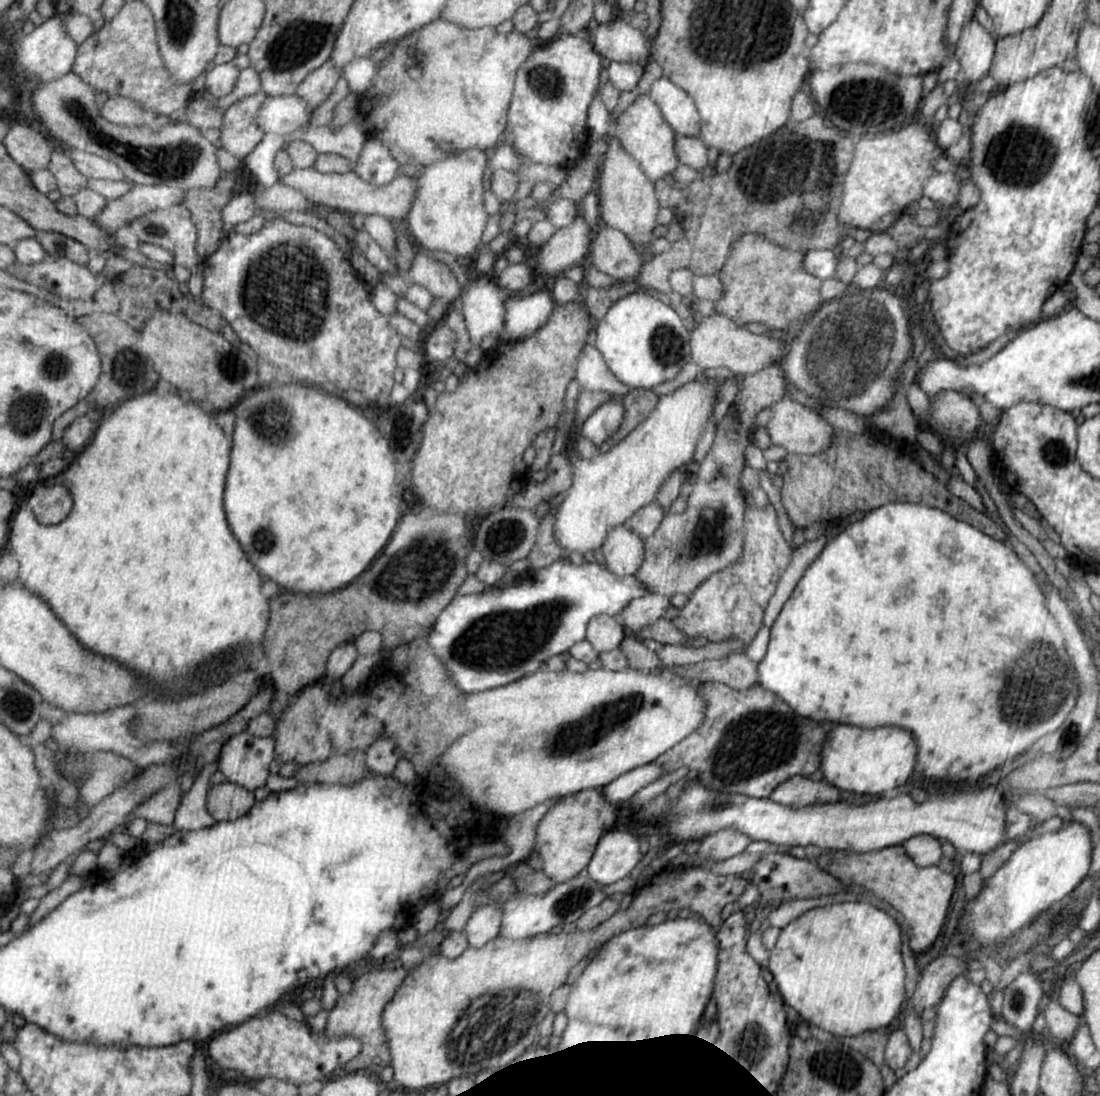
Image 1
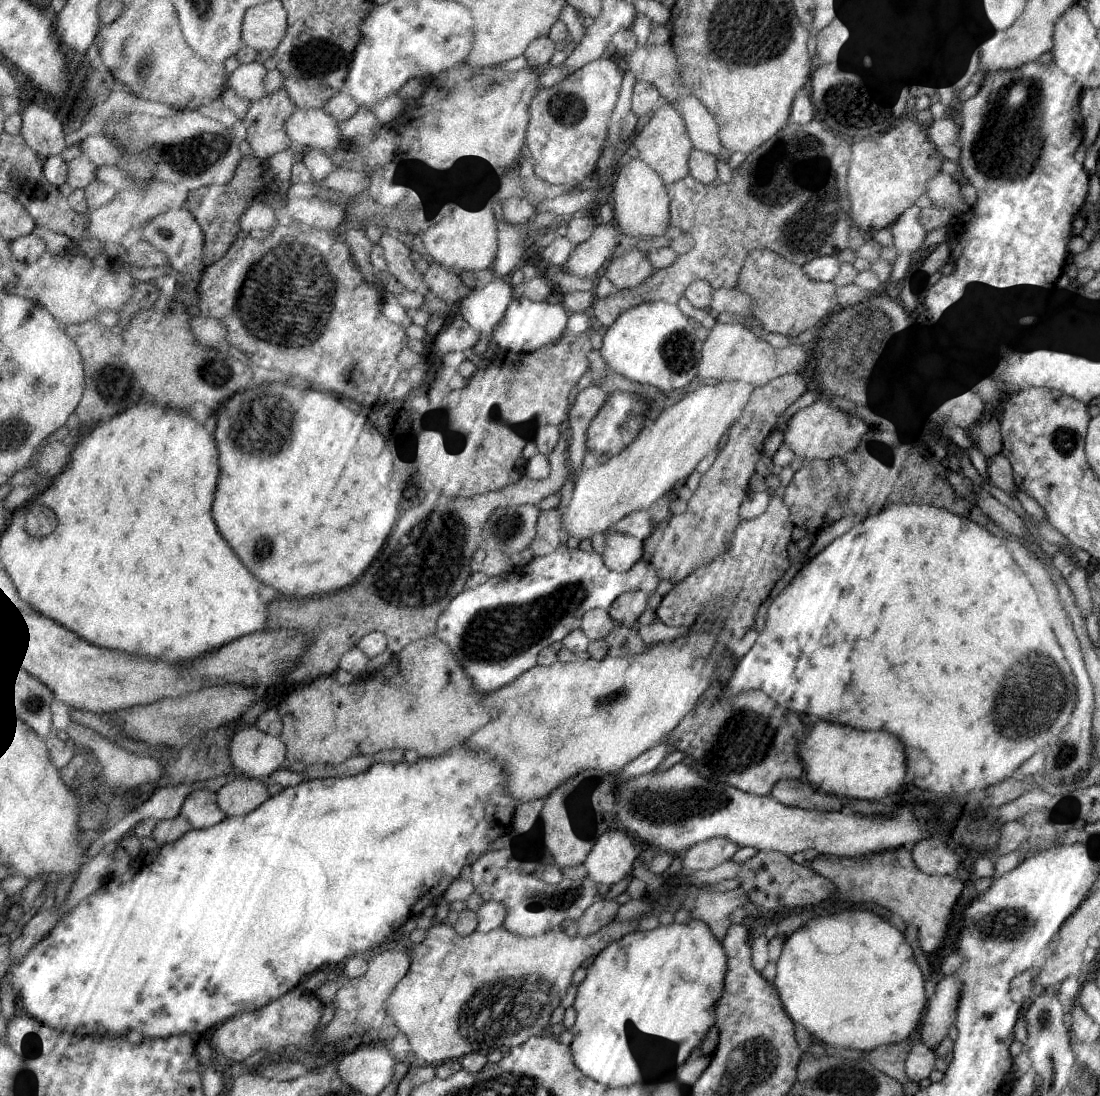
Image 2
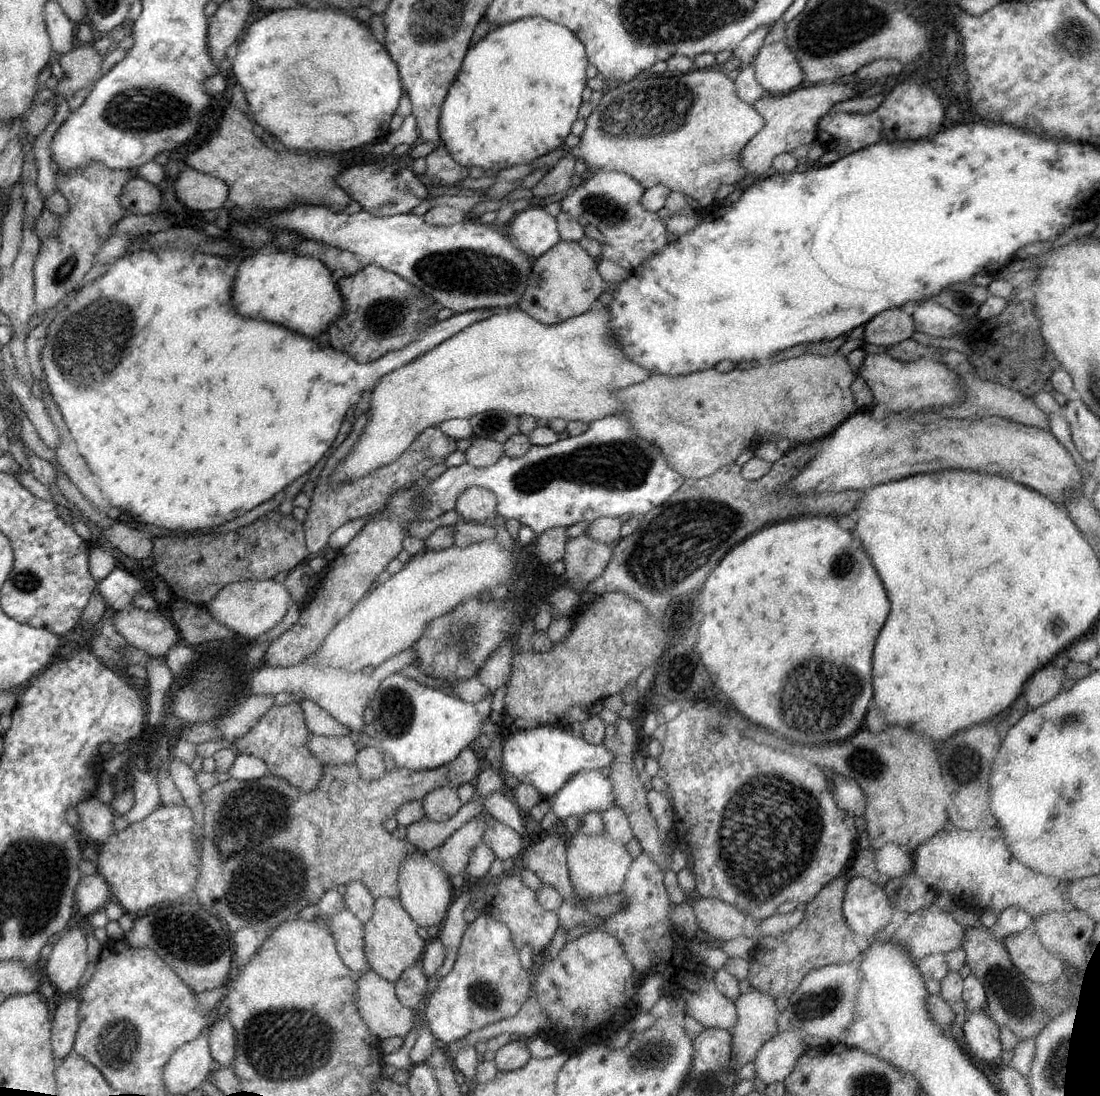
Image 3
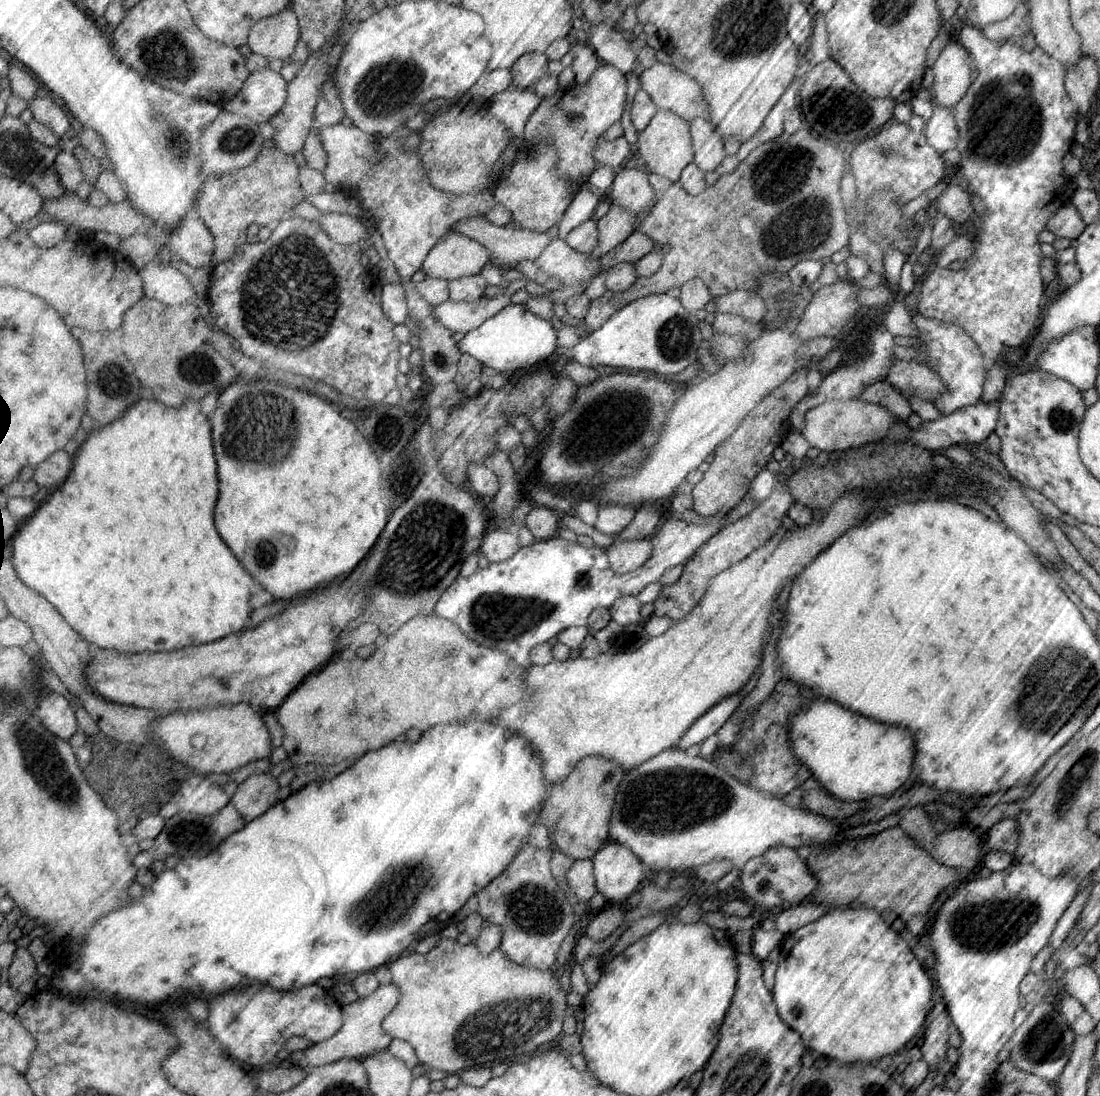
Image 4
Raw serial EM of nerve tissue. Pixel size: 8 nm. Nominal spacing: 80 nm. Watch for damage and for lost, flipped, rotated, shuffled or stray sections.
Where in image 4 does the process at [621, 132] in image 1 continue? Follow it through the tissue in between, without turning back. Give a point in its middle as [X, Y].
[665, 146]

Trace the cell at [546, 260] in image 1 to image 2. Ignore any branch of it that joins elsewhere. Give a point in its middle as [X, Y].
[584, 260]

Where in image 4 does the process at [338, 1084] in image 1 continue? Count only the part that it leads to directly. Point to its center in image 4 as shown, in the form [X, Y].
[390, 1079]

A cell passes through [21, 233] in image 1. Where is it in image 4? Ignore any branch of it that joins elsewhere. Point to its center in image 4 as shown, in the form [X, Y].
[22, 203]

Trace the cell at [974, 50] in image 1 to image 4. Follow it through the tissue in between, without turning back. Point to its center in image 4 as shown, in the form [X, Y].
[950, 69]

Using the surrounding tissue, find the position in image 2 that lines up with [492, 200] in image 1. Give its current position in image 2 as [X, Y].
[505, 221]

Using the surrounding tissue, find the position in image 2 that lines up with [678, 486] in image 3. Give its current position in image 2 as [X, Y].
[441, 618]

